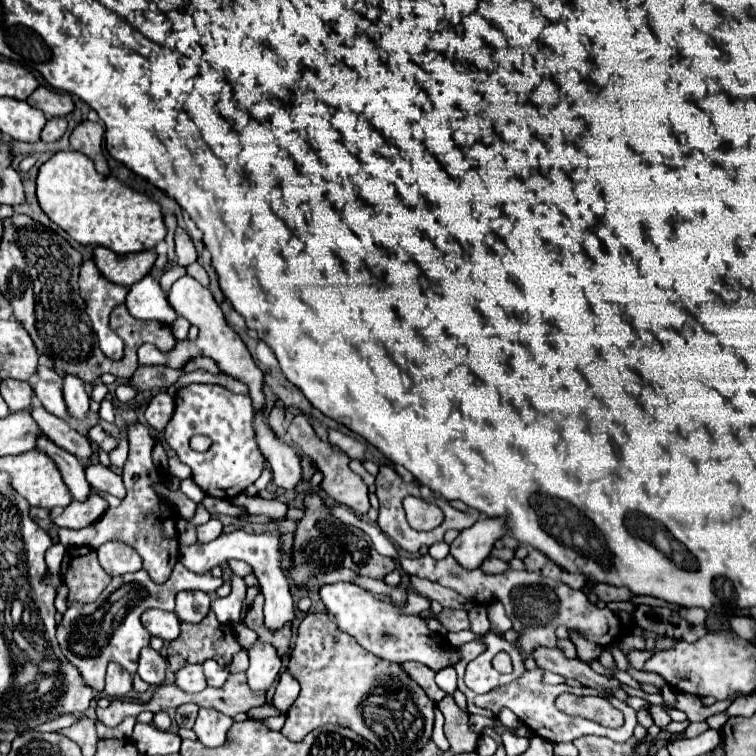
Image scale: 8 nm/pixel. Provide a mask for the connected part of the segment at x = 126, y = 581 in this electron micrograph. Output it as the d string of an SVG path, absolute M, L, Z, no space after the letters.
M180 562L174 566L166 584L154 584L146 570L116 576L94 604L72 604L66 610L56 634L58 644L64 650L64 656L80 670L86 684L102 692L104 672L110 662L118 662L130 674L136 672L140 650L150 644L150 632L140 622L140 614L144 610L174 610L174 596L180 590L202 590L214 594L222 584L222 578L214 578L210 574L194 574L186 570Z

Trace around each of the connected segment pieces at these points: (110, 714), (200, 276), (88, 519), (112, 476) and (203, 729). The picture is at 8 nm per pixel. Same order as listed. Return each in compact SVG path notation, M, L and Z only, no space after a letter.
M112 700L108 708L96 710L96 718L104 726L118 726L126 716L138 716L144 710L144 704L126 702L126 700Z
M194 262L194 264L186 266L186 274L188 274L188 276L192 276L194 280L198 280L202 286L208 286L208 274L206 274L206 270L204 270L198 262Z
M90 494L86 502L72 500L56 518L54 524L58 528L84 528L88 524L94 524L108 508L108 502L100 498L98 494Z
M100 462L90 464L86 468L86 480L88 480L90 486L94 486L94 488L98 488L102 492L108 492L112 496L118 496L118 498L126 496L126 488L122 484L120 474L116 474L112 468L106 468Z
M200 708L196 724L194 724L194 732L198 734L202 744L222 746L226 742L226 734L232 724L234 724L234 718L224 716L222 712L216 712L214 708Z

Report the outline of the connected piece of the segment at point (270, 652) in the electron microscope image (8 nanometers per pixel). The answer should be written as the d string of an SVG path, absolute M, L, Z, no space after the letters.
M260 642L252 646L248 656L250 656L250 666L246 670L248 686L252 688L252 692L268 692L272 682L278 678L282 666L280 656L270 644L260 644Z

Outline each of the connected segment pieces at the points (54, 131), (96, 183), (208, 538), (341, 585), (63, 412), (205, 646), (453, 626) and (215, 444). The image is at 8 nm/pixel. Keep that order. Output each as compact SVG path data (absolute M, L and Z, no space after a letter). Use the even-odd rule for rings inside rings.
M50 118L48 124L44 126L40 138L44 142L56 142L64 136L64 132L66 132L66 118Z
M74 150L56 152L48 162L44 162L40 166L38 178L36 178L36 198L38 198L38 204L44 210L44 214L54 224L58 224L62 230L66 230L80 244L104 246L116 254L130 254L130 252L152 250L166 236L162 212L154 200L150 200L144 194L132 192L128 186L124 186L122 182L118 182L112 176L98 174L94 170L94 162L88 156L74 152Z
M210 518L208 524L202 524L202 526L196 526L196 536L198 536L198 542L200 544L206 544L206 542L212 542L218 534L222 532L222 522L218 518Z
M334 582L334 584L324 584L318 590L320 600L326 606L326 612L334 618L338 618L340 630L348 632L358 640L360 646L364 646L368 652L390 660L390 662L420 662L430 666L432 670L442 670L448 664L456 662L456 654L452 656L446 650L446 638L438 636L436 632L430 632L420 620L420 616L404 616L400 614L392 602L380 600L372 596L368 590L360 588L354 582ZM386 634L386 638L384 638Z
M38 366L32 388L48 412L56 414L62 420L70 418L66 404L64 404L64 398L62 398L62 378L52 368Z
M208 614L200 624L182 622L180 628L180 638L172 640L168 646L168 664L172 672L186 664L202 664L206 658L228 666L232 656L240 652L234 630L222 630L214 614Z
M444 608L438 619L448 632L459 632L470 628L470 618L468 618L466 610Z
M190 384L184 388L184 392L176 394L176 410L170 422L166 424L164 438L166 442L174 448L178 454L180 462L188 464L192 468L192 480L208 494L216 498L234 498L240 492L244 492L250 484L254 484L262 470L264 470L264 456L256 444L256 430L254 430L254 408L252 408L252 398L248 394L234 394L228 388L220 384ZM202 434L212 440L212 446L206 452L194 452L190 450L188 442L192 436Z

